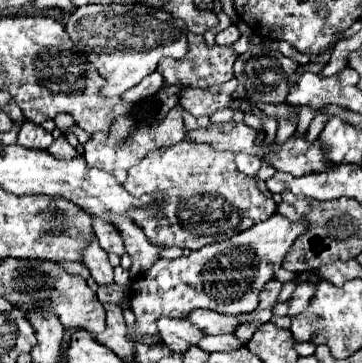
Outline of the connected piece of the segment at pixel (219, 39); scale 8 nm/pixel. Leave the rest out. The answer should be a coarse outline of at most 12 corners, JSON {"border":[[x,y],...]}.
{"border":[[230,25],[216,35],[218,45],[232,45],[240,39],[240,31]]}

